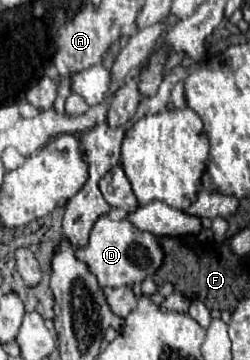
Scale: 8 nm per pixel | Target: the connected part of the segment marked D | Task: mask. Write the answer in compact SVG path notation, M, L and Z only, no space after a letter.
M102 215L90 231L88 245L76 249L76 259L88 265L90 273L96 275L100 287L132 287L134 283L142 283L146 275L156 273L156 269L162 265L164 253L152 233L134 229L134 225L130 225L126 219L114 221L108 215Z

